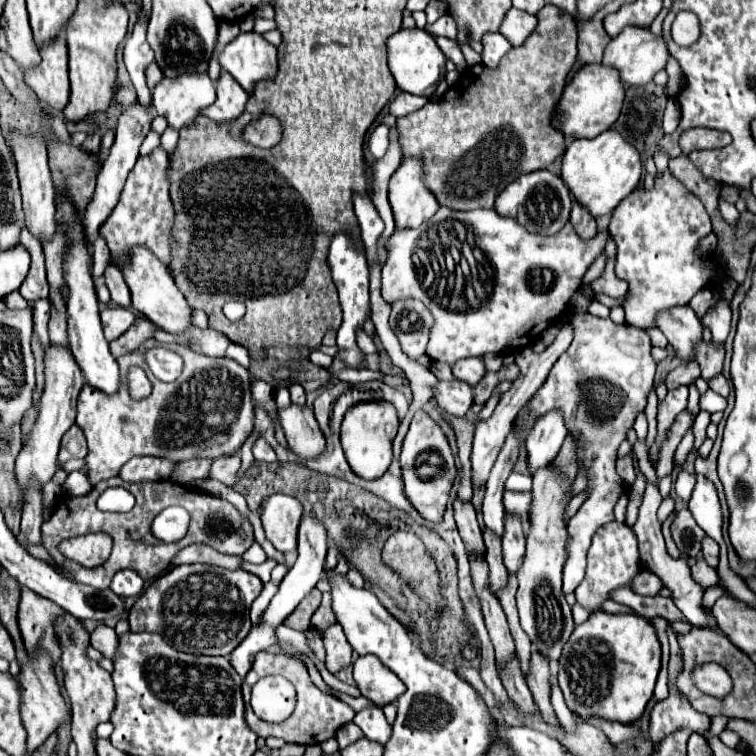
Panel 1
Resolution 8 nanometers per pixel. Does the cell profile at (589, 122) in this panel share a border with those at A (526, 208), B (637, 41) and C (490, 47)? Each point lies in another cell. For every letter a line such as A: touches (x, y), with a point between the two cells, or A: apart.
A: apart
B: touches (616, 71)
C: apart

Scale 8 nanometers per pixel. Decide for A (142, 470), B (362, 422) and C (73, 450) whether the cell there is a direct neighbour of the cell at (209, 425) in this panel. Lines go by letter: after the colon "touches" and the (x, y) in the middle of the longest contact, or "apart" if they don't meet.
A: touches (143, 456)
B: apart
C: touches (85, 438)

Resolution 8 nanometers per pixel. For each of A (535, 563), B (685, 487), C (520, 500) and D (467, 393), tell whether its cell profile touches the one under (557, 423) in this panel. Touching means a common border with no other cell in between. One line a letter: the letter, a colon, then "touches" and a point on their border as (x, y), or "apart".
A: touches (542, 468)
B: apart
C: apart
D: apart

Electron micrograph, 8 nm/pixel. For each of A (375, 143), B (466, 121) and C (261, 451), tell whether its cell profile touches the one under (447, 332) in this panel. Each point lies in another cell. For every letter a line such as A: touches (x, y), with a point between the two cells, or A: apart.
A: apart
B: touches (466, 210)
C: apart

